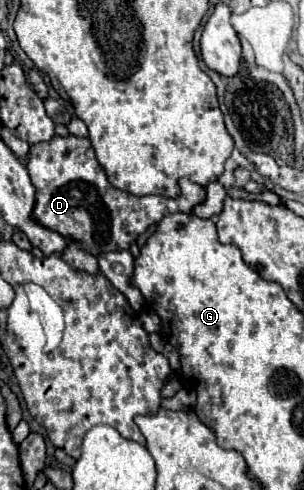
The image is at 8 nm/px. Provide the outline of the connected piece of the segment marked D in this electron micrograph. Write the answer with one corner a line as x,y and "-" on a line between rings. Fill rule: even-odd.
54,136
50,142
30,146
30,160
26,166
38,190
34,218
42,226
60,232
64,238
82,242
94,256
102,252
128,250
130,244
148,230
148,226
158,224
164,216
174,212
192,214
192,208
202,204
206,198
206,188
190,182
188,178
180,178
180,204
170,198
138,198
118,190
108,182
106,170
96,162
90,140
78,136

